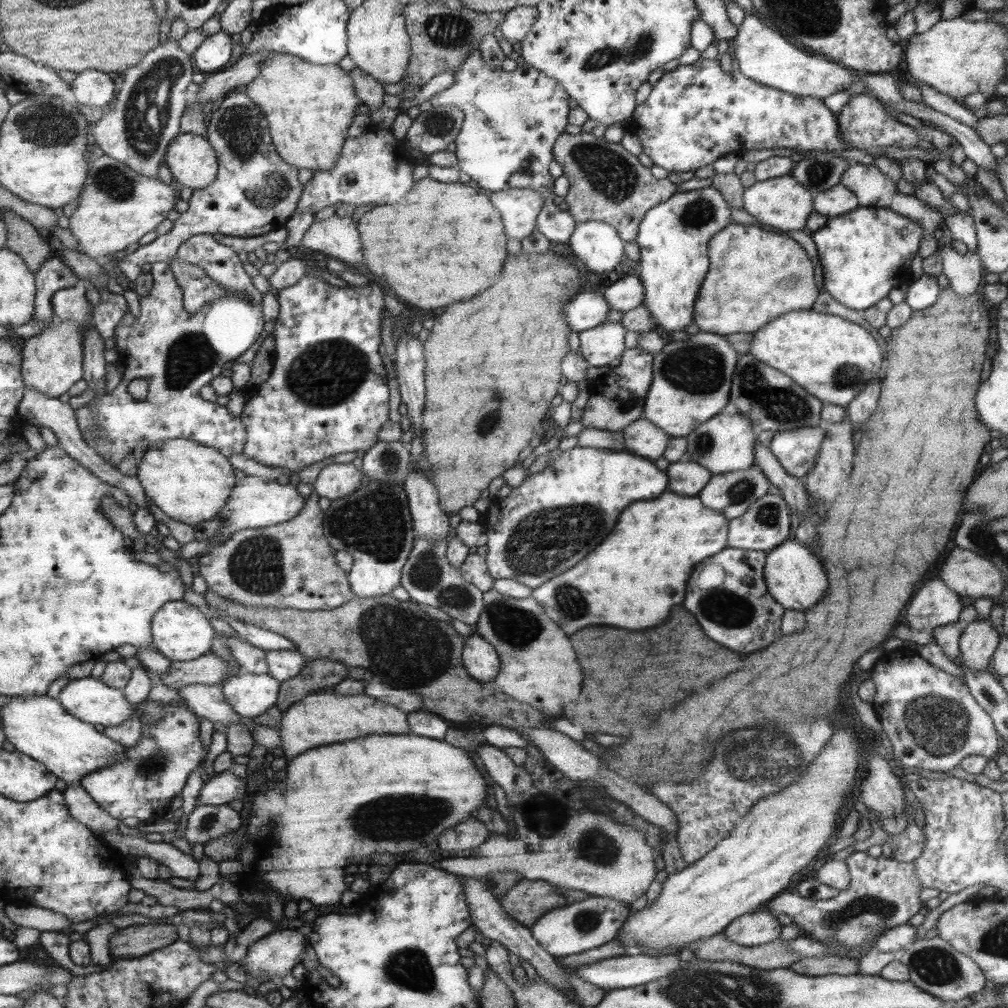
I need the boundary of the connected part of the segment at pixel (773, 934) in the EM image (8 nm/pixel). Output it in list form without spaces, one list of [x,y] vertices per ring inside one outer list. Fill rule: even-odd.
[[[756,910],[738,917],[722,933],[742,946],[760,946],[782,939],[782,924],[770,911]]]

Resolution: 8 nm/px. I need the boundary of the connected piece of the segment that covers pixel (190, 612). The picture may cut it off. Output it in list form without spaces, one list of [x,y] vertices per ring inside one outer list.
[[[184,600],[171,601],[162,605],[152,623],[153,644],[155,648],[172,661],[190,661],[204,657],[210,652],[216,638],[216,630],[210,626],[208,618],[192,604]]]

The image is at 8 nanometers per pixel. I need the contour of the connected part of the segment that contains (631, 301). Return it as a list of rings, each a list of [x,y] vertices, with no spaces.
[[[637,273],[627,274],[608,286],[604,290],[604,296],[614,310],[621,310],[625,313],[643,304],[644,284]]]

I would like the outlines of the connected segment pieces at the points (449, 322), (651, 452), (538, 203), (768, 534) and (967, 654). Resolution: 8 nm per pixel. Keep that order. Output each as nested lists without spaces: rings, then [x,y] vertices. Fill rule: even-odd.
[[[549,251],[545,254],[521,252],[518,258],[512,256],[510,262],[506,262],[502,278],[490,286],[490,290],[478,294],[474,300],[456,302],[450,308],[446,306],[436,320],[430,338],[423,344],[428,392],[422,414],[422,438],[424,454],[432,466],[432,484],[447,515],[474,506],[490,482],[514,466],[520,452],[534,438],[534,430],[542,428],[548,406],[564,382],[561,365],[570,354],[568,334],[574,328],[566,314],[562,314],[562,306],[574,300],[578,288],[580,272],[566,258]]]
[[[644,417],[634,421],[623,432],[626,451],[654,460],[662,458],[671,438],[660,426],[652,424]]]
[[[530,188],[504,189],[492,193],[490,198],[494,198],[494,206],[498,206],[498,210],[502,210],[502,218],[506,218],[510,238],[519,241],[536,228],[536,216],[545,201],[541,191]]]
[[[768,493],[750,505],[741,517],[729,519],[728,548],[738,547],[744,550],[764,552],[768,552],[772,548],[776,549],[778,544],[782,544],[790,536],[790,530],[792,530],[788,505],[789,503],[784,502],[782,496]]]
[[[991,621],[968,624],[959,638],[961,662],[970,670],[989,671],[1001,635]]]

